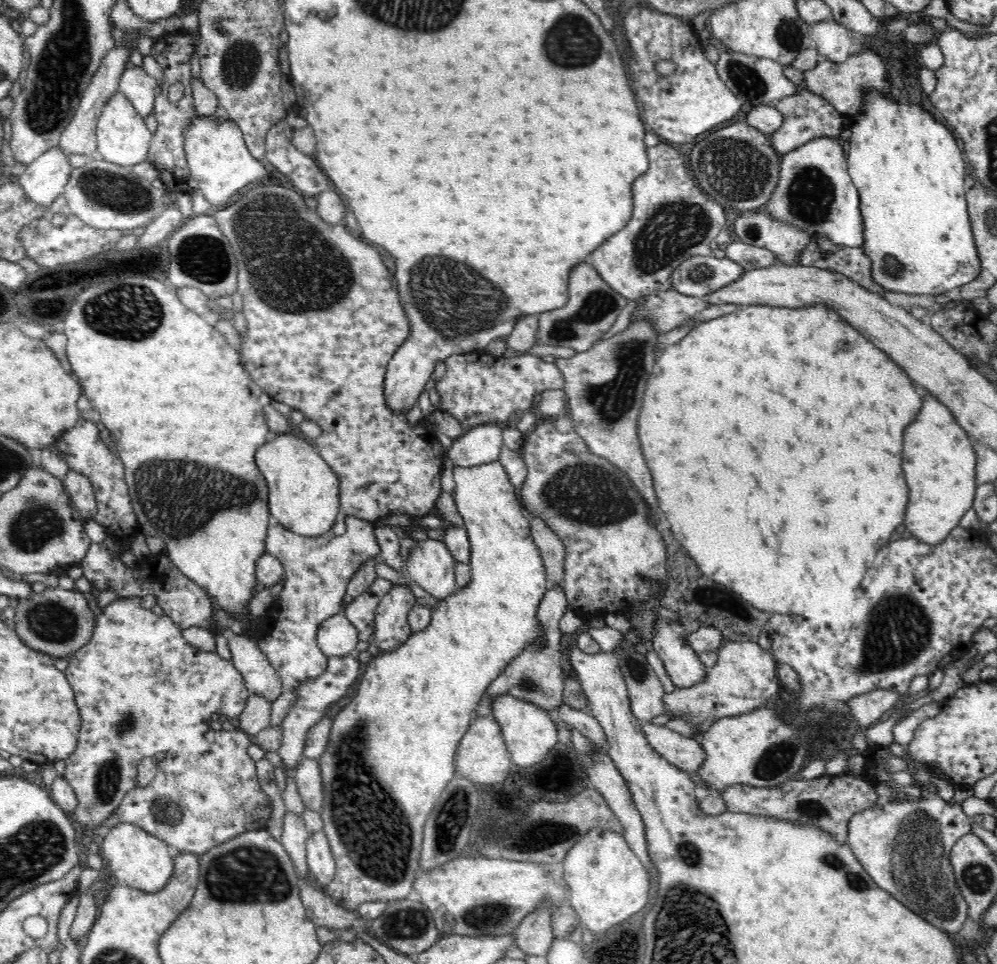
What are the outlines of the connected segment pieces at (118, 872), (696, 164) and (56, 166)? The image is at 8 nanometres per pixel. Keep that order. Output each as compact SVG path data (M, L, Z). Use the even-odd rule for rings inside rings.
M121 823L109 829L100 845L100 856L106 860L113 875L113 882L142 892L158 892L167 886L175 870L174 851L166 842L146 833L134 824Z
M744 122L716 128L696 138L696 146L690 152L690 168L694 170L694 178L700 188L708 193L723 207L736 208L736 210L758 210L769 202L774 188L780 180L780 156L770 143L769 135Z
M56 146L26 165L18 181L26 196L47 210L56 198L62 196L70 174L72 167L68 156L62 152L61 146Z

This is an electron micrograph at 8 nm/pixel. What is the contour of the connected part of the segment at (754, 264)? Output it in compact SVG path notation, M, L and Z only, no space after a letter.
M726 238L721 241L721 245L726 252L726 257L744 267L745 270L758 270L758 268L778 264L777 256L765 248L742 241L728 241Z

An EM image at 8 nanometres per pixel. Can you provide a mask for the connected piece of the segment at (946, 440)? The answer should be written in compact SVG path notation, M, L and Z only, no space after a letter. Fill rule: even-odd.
M927 393L918 416L904 432L904 444L902 444L904 448L902 471L908 483L908 504L906 504L906 516L904 516L907 535L931 545L940 544L960 524L960 518L972 508L977 484L974 479L977 455L972 441L974 440L962 429L962 425L958 424L958 419L952 415L952 411L940 399Z

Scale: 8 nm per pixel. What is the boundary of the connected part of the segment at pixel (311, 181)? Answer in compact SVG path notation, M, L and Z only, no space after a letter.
M284 120L276 122L268 134L266 134L266 156L265 163L270 167L270 170L278 170L280 178L299 190L303 194L312 194L318 196L320 192L324 192L330 187L330 180L326 173L322 172L313 156L304 154L299 151L292 143L293 129Z

